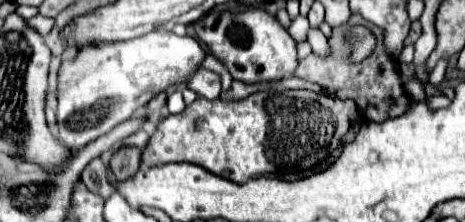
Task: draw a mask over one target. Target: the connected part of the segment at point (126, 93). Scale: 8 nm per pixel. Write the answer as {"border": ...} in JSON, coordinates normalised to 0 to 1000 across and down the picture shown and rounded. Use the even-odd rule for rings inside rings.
{"border":[[[323,140],[297,176],[258,194],[202,194],[172,212],[159,266],[138,266],[125,311],[125,617],[146,662],[181,662],[206,617],[232,599],[254,554],[280,536],[288,500],[305,491],[327,437],[357,410],[366,383],[396,374],[434,284],[439,221],[409,158],[378,158],[366,140]]]}

